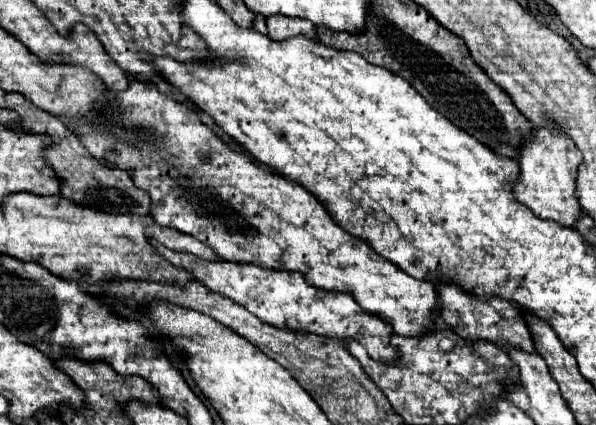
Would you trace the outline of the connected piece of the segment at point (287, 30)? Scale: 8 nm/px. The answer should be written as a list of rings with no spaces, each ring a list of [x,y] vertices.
[[[268,16],[266,26],[268,26],[268,36],[274,40],[286,40],[286,38],[298,36],[298,34],[306,34],[312,38],[316,36],[314,24],[310,24],[308,20],[290,20],[284,16]]]

